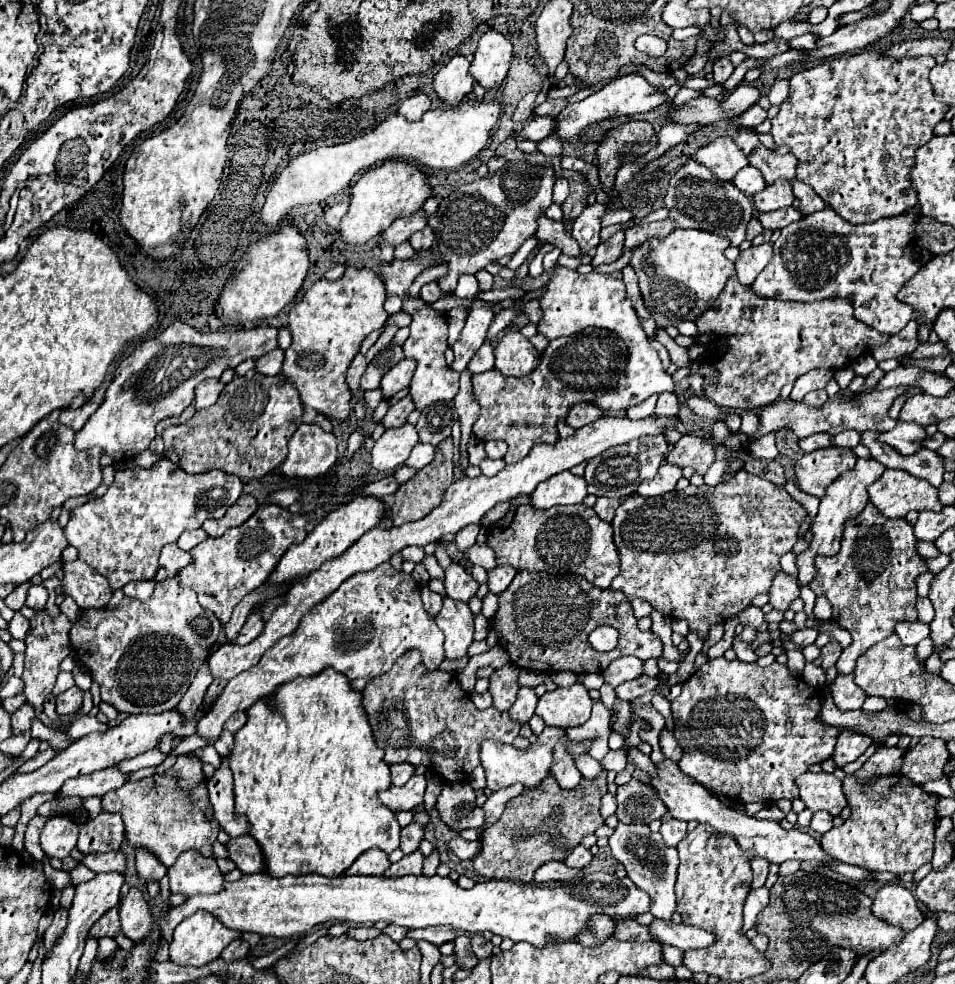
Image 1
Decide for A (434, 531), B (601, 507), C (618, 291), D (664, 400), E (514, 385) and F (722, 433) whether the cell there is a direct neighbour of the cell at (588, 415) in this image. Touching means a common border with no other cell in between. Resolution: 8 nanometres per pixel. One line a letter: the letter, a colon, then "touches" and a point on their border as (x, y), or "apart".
A: touches (588, 423)
B: apart
C: touches (598, 406)
D: apart
E: touches (575, 404)
F: apart

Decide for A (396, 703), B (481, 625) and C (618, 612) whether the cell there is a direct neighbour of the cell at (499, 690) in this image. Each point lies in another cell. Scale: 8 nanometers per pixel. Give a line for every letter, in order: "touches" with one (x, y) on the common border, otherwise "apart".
A: touches (498, 709)
B: apart
C: touches (515, 666)

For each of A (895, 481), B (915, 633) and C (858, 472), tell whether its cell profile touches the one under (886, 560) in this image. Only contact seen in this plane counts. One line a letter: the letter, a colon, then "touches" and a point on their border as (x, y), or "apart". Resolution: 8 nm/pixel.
A: touches (883, 514)
B: touches (902, 621)
C: touches (839, 543)

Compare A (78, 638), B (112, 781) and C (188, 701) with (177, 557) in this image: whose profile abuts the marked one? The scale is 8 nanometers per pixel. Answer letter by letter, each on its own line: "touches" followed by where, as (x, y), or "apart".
A: touches (166, 578)
B: apart
C: apart

